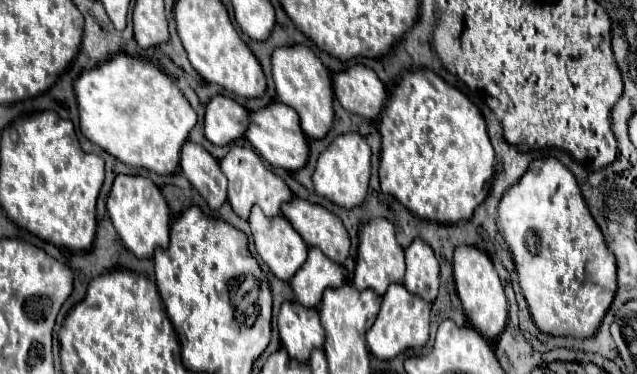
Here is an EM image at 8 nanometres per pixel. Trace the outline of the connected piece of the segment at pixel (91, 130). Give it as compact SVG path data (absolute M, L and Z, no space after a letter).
M117 54L75 80L81 116L81 132L105 152L129 166L147 168L155 174L173 174L179 168L181 148L197 114L177 84L155 64Z

